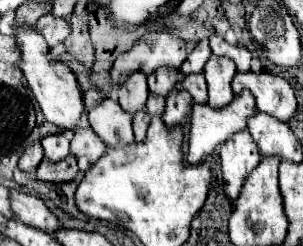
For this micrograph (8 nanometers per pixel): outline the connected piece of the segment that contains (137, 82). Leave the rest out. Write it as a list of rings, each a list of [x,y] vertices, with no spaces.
[[[134,73],[130,75],[120,91],[118,91],[118,101],[124,107],[124,111],[128,113],[138,113],[142,111],[142,107],[146,107],[148,101],[148,85],[146,85],[146,75],[144,73]]]

